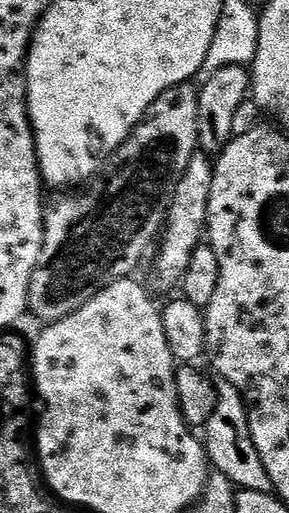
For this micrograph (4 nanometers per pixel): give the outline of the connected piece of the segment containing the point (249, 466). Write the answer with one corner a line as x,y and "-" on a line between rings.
217,380
215,386
214,415
210,417
206,426
208,437
203,438
211,468
222,474
237,490
249,489
250,491
272,493
270,475
266,475
266,467
262,467
262,459
258,456
258,447
254,447
254,435
250,435
248,408
244,406
242,395
229,381

